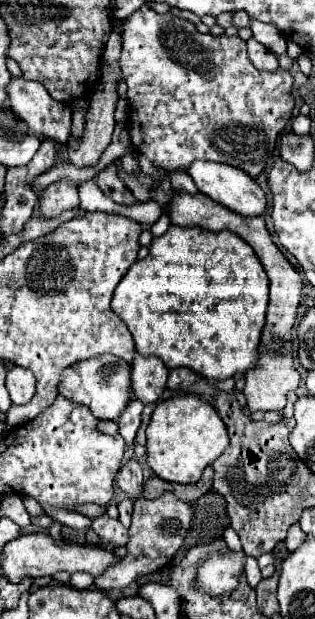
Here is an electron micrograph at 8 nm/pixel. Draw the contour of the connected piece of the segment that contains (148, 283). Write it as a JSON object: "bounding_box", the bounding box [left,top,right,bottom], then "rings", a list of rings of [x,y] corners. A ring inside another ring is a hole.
{"bounding_box":[111,225,269,379],"rings":[[[171,225],[165,235],[155,237],[149,255],[139,259],[117,285],[111,309],[129,327],[135,349],[143,357],[159,357],[169,369],[187,367],[207,379],[227,379],[251,369],[265,325],[269,301],[269,279],[259,257],[235,233],[211,233],[199,227]]]}

